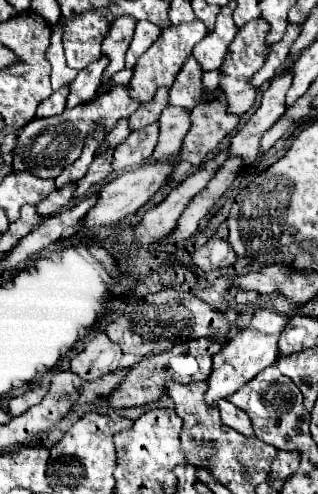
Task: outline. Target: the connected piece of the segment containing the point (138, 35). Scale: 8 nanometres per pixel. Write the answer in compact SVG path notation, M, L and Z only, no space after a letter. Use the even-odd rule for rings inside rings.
M140 20L140 22L136 24L132 44L130 44L128 52L126 52L126 68L128 68L128 70L134 68L138 56L144 54L144 52L152 46L152 42L158 40L158 36L160 36L160 30L158 30L154 24L148 24L146 20Z

